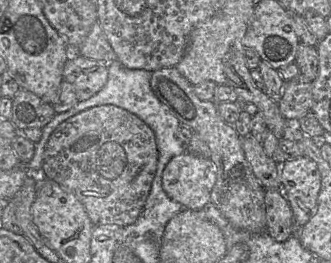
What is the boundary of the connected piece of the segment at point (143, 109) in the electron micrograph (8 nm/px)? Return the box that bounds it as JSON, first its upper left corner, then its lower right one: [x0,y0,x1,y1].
[25,59,186,180]

